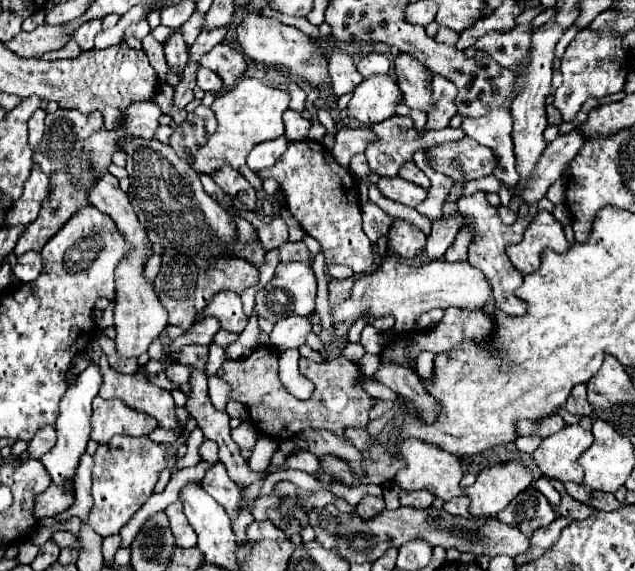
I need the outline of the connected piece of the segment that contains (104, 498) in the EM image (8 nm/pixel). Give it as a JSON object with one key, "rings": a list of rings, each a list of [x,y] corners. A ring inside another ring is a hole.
{"rings":[[[147,436],[139,438],[113,438],[109,444],[103,444],[93,454],[93,508],[87,514],[87,524],[99,536],[119,534],[119,530],[131,520],[131,516],[147,502],[153,494],[153,486],[159,480],[159,474],[167,468],[169,444],[153,442]]]}

